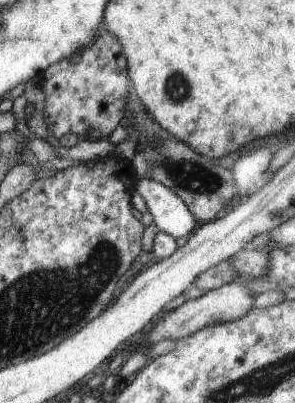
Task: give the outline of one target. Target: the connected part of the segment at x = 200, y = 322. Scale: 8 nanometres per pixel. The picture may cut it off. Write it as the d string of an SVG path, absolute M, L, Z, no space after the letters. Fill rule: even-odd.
M233 281L221 285L219 288L206 292L199 298L188 300L179 307L162 314L149 328L137 338L133 338L122 347L123 356L127 356L128 352L136 352L142 346L154 346L163 339L172 339L175 342L182 338L190 337L195 331L203 327L233 322L246 316L250 309L254 307L256 298L244 286L235 284Z

